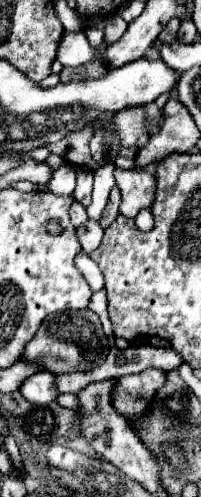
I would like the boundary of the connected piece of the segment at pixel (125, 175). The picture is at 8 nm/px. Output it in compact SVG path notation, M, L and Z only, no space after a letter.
M114 169L116 185L120 187L120 213L126 217L136 217L140 210L150 208L156 199L156 177L148 171L136 169Z

